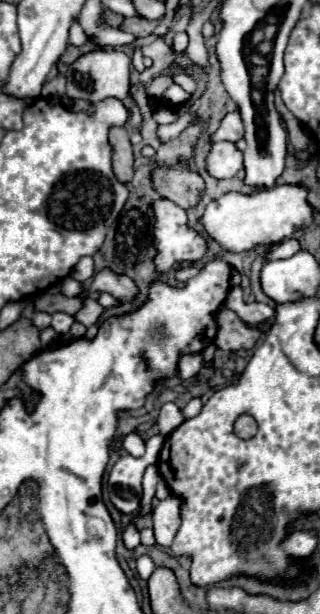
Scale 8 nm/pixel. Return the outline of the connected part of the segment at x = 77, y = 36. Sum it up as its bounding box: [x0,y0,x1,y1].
[70,21,88,47]

